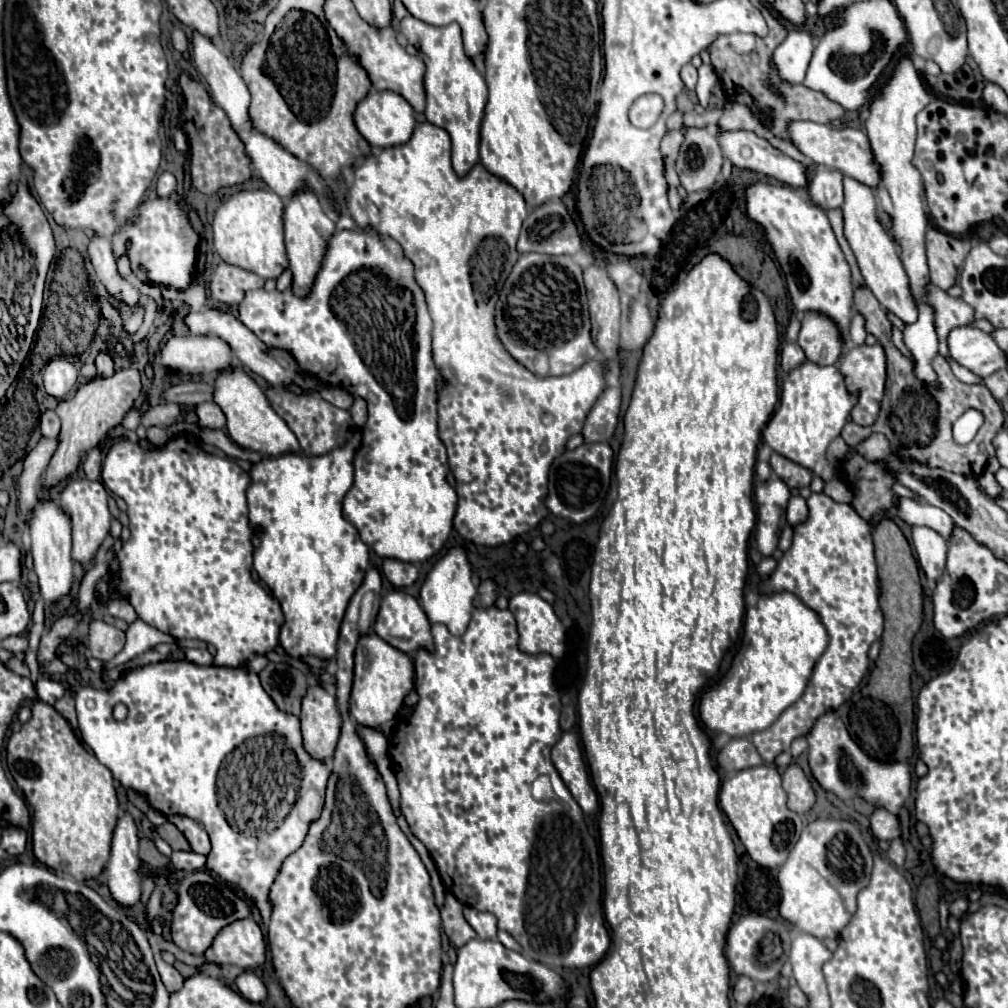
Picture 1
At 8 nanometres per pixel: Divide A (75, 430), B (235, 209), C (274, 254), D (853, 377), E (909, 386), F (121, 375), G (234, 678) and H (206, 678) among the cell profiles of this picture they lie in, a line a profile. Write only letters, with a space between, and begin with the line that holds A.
A F
B C
D
E
G H

